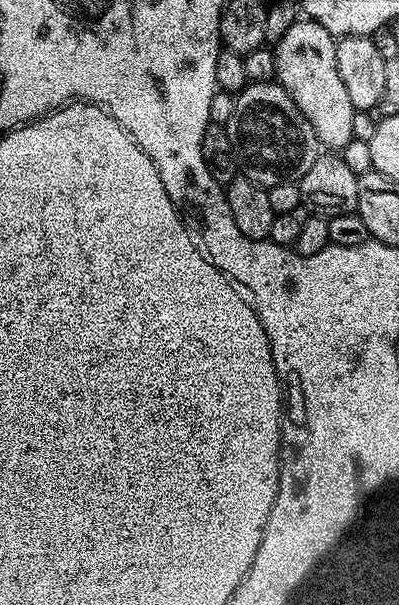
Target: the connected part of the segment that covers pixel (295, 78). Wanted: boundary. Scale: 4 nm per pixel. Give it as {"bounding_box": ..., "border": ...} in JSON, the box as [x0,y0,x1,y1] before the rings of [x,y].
{"bounding_box":[274,17,357,149],"border":[[[300,17],[274,45],[275,82],[284,87],[286,93],[290,93],[294,105],[298,105],[298,109],[302,109],[302,117],[306,117],[306,121],[310,121],[321,144],[328,149],[343,149],[350,142],[353,138],[354,117],[357,113],[356,107],[350,105],[350,96],[346,93],[346,85],[342,85],[342,77],[338,74],[336,44],[337,40],[326,29],[322,29],[322,25],[318,25],[310,18]]]}

